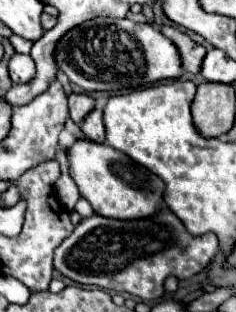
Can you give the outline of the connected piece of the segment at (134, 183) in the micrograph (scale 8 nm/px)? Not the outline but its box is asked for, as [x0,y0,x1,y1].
[68,139,164,219]

